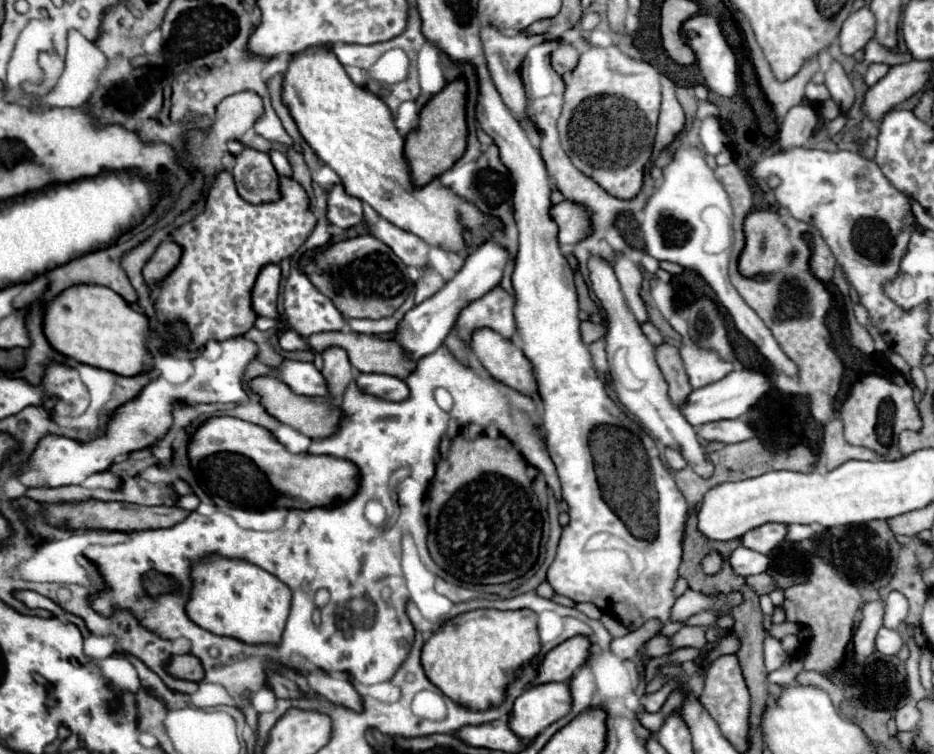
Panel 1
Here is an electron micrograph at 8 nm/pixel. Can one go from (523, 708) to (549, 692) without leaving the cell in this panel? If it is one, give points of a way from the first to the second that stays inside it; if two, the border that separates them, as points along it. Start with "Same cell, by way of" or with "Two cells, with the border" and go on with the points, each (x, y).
Same cell, by way of (537, 705)

